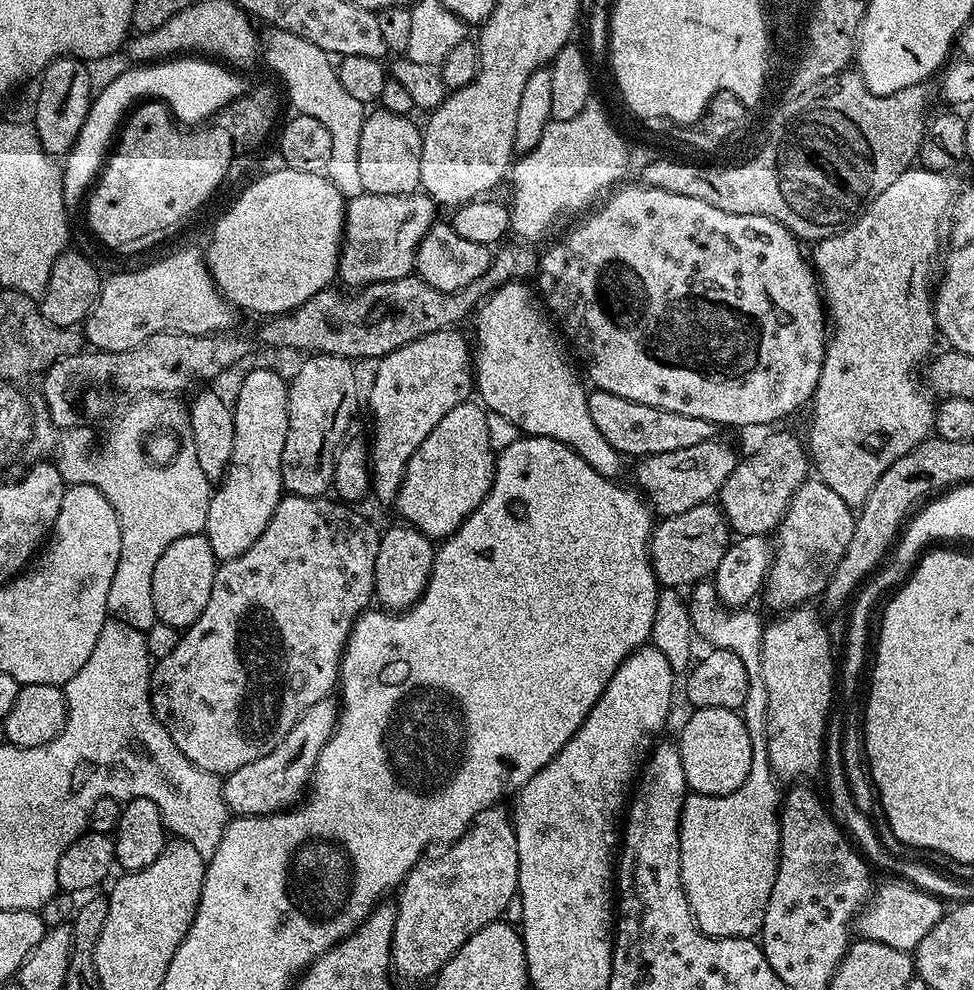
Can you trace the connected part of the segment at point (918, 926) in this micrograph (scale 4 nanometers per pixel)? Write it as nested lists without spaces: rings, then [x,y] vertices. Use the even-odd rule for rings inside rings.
[[[899,882],[900,884],[884,884],[873,891],[869,901],[860,909],[854,920],[861,937],[874,942],[886,942],[886,946],[894,946],[898,950],[911,953],[926,938],[944,917],[946,908],[933,893],[925,892],[914,884]]]

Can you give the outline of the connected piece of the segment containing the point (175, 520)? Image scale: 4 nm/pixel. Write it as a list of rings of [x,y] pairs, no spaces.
[[[149,394],[147,396],[141,396],[140,399],[132,401],[123,412],[119,413],[118,419],[111,425],[112,429],[108,432],[108,437],[100,444],[100,449],[95,452],[92,449],[92,432],[91,427],[87,428],[69,428],[67,430],[61,431],[58,436],[58,443],[56,445],[56,450],[54,453],[54,463],[56,469],[62,474],[65,485],[71,486],[73,484],[89,484],[94,486],[98,490],[102,490],[102,494],[110,502],[110,506],[114,506],[114,514],[118,514],[118,522],[120,523],[120,529],[122,530],[122,550],[123,552],[162,552],[166,550],[166,546],[170,546],[170,542],[174,542],[178,538],[183,536],[198,536],[201,535],[206,526],[206,514],[208,513],[208,507],[212,501],[212,494],[214,491],[213,485],[202,474],[202,466],[198,466],[198,458],[194,454],[194,450],[190,446],[184,446],[179,449],[176,453],[176,457],[168,464],[154,464],[148,459],[146,455],[146,438],[151,437],[153,433],[157,430],[163,429],[164,424],[168,424],[176,415],[181,415],[182,404],[180,408],[179,399],[173,398],[168,394]]]

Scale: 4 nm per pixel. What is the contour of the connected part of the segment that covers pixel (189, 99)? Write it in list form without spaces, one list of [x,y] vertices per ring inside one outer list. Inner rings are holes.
[[[172,58],[167,62],[132,67],[136,68],[128,68],[125,72],[118,73],[101,92],[99,89],[93,95],[86,122],[82,122],[82,130],[74,146],[63,157],[62,194],[64,204],[69,210],[76,210],[79,204],[81,207],[85,203],[94,181],[99,177],[110,155],[122,121],[137,102],[145,98],[155,98],[157,101],[166,102],[173,117],[181,123],[198,124],[205,121],[202,119],[223,111],[224,107],[248,90],[248,84],[238,75],[228,72],[230,70],[221,63],[206,58]]]

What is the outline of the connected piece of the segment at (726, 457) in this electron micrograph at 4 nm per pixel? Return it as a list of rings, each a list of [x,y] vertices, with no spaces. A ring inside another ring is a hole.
[[[720,438],[698,442],[689,448],[670,450],[666,454],[646,456],[639,461],[640,484],[638,488],[654,509],[657,517],[682,514],[682,510],[691,510],[693,506],[709,503],[719,497],[720,488],[730,478],[738,463],[738,455]]]

